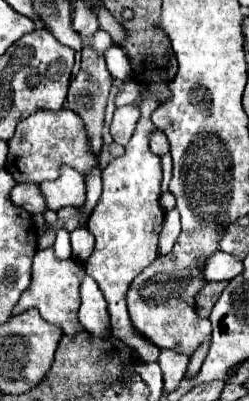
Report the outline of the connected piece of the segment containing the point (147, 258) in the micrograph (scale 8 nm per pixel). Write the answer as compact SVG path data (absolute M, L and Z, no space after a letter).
M141 99L143 116L137 122L135 134L125 146L125 154L115 158L105 170L103 170L103 194L93 208L89 216L89 232L95 236L95 250L87 258L85 268L91 278L99 284L111 314L111 332L119 336L129 348L135 348L139 352L139 360L145 364L157 362L159 348L151 344L151 340L143 338L141 332L137 332L129 320L127 312L127 288L131 286L131 280L143 272L155 258L157 258L157 240L159 232L163 228L165 212L159 206L161 196L161 158L155 156L149 150L149 136L155 132L155 124L151 122L151 110L160 102L154 99Z

